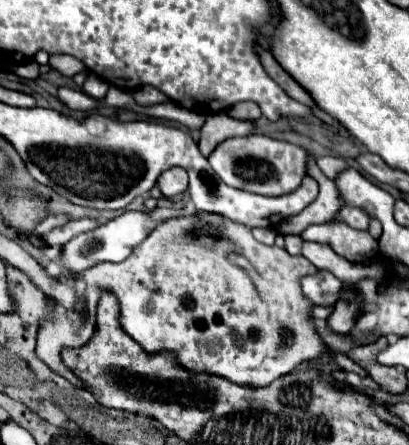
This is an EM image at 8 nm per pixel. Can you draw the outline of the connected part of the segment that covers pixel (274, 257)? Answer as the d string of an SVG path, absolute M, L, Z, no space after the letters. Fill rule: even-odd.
M197 212L193 216L179 216L161 222L147 240L133 250L125 262L99 262L75 278L85 280L85 302L89 312L67 312L61 310L53 298L47 298L47 316L39 322L35 354L57 374L65 376L71 384L81 388L81 382L65 368L59 358L61 346L83 346L93 332L89 324L95 320L95 306L99 290L111 290L121 302L121 326L135 338L143 350L161 352L171 350L177 354L177 362L187 366L193 372L211 372L231 382L265 386L277 376L291 372L295 366L325 356L329 352L327 344L319 336L313 324L311 308L315 306L305 298L301 290L301 278L317 274L317 268L305 256L291 256L279 246L265 246L251 236L251 230L239 222L233 222L219 214ZM71 314L79 316L85 334L77 340L73 336Z

